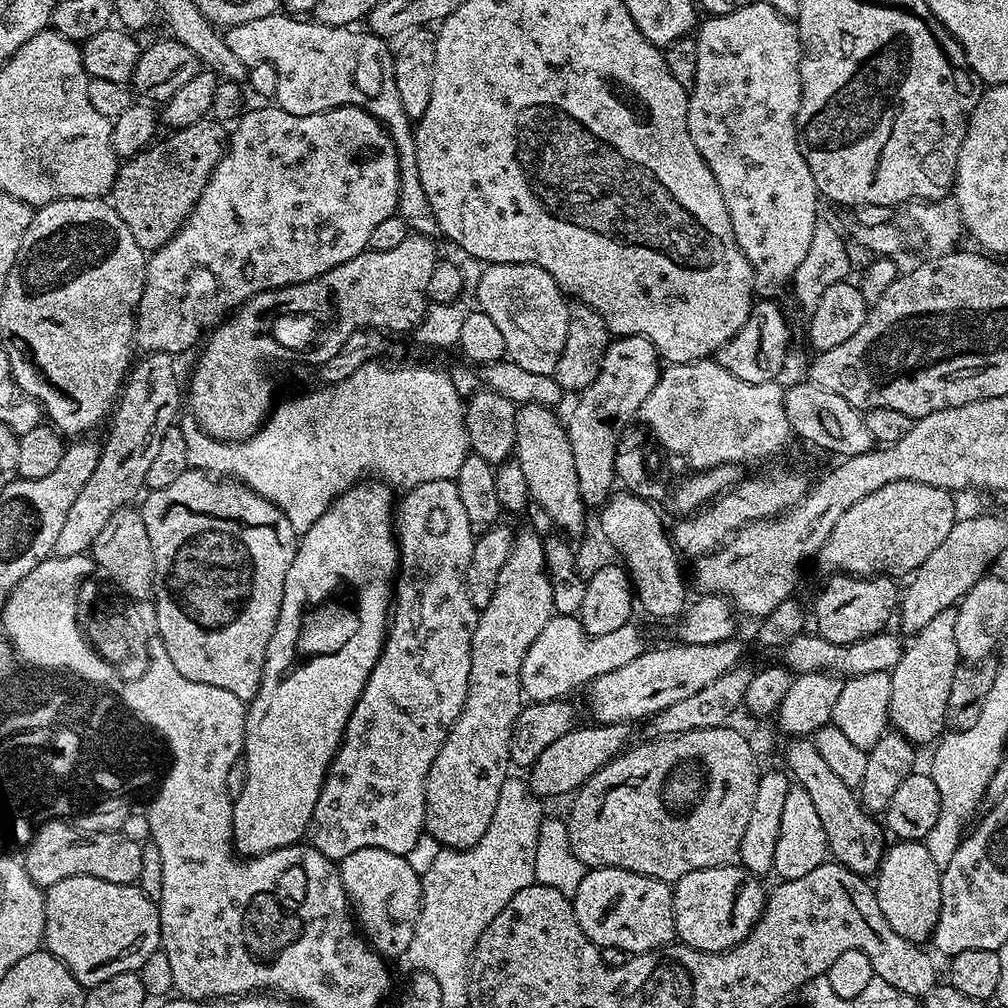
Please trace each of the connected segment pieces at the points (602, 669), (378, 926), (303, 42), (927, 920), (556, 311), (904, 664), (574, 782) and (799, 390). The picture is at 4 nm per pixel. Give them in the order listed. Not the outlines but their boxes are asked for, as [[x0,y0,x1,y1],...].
[[521,615,646,701],[338,848,421,957],[223,11,437,238],[874,840,942,945],[478,264,571,375],[888,607,962,746],[526,723,629,798],[784,382,874,458]]

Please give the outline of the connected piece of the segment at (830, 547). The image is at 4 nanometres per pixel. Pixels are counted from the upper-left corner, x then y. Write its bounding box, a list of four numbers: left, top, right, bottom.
[818,480,958,578]

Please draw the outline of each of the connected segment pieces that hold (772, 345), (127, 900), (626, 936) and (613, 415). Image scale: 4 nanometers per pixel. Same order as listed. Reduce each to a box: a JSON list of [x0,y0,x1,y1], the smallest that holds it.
[[718,299,788,384],[43,876,160,990],[571,868,677,954],[566,336,662,506]]

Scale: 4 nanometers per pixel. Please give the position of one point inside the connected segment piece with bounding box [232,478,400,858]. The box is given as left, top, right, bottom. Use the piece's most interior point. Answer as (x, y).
(335, 613)

